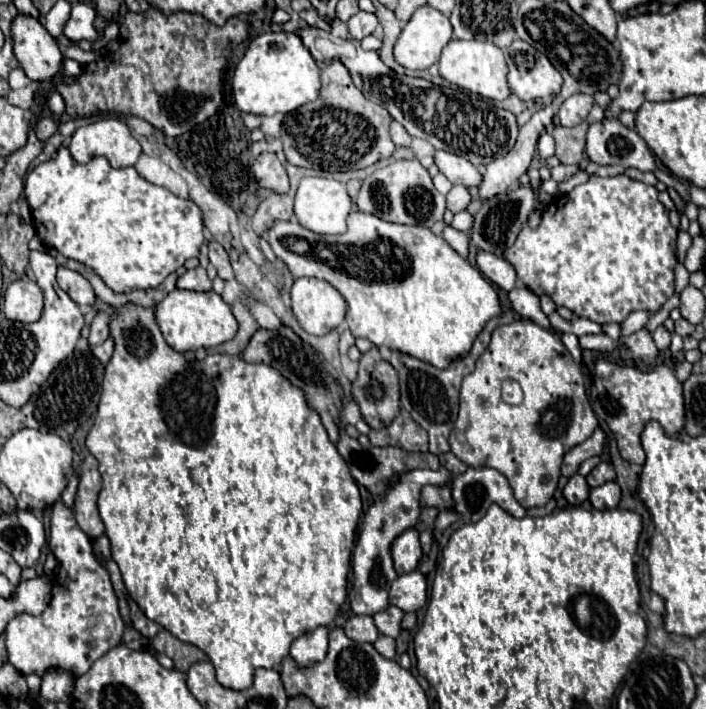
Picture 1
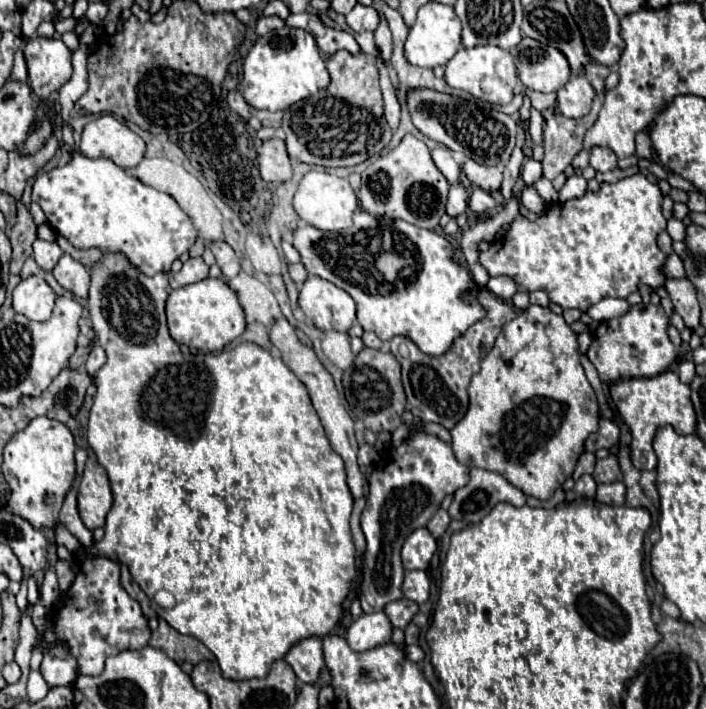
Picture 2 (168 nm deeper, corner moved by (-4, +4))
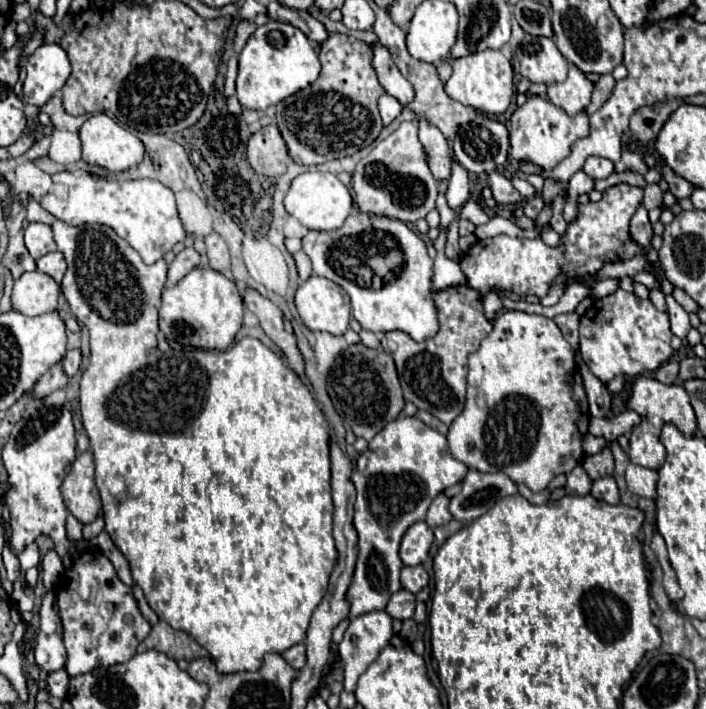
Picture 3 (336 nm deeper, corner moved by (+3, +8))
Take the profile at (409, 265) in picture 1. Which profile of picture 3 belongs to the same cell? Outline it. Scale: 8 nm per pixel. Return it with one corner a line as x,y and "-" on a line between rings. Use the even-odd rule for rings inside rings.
356,213
338,231
308,231
302,239
302,251
310,257
316,275
344,287
352,303
352,317
362,329
372,333
398,329
416,341
426,341
436,335
438,317
430,291
434,261
426,251
426,243
406,223
394,219
392,225
376,225
368,213
-
386,233
392,233
388,237
388,245
392,243
392,261
382,257
388,251
384,247
-
380,241
382,247
378,247

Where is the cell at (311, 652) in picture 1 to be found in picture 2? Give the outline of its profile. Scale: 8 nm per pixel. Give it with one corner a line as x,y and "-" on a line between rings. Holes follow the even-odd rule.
321,637
301,639
297,645
293,645
293,649
289,649
285,661
291,665
297,679
307,685
319,685
321,673
325,669

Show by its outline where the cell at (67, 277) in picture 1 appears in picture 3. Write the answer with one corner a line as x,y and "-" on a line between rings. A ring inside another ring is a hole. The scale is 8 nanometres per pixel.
54,251
54,253
46,253
40,259
36,259
36,267
38,267
38,271
54,277
60,283
62,275
66,271
66,261
60,251

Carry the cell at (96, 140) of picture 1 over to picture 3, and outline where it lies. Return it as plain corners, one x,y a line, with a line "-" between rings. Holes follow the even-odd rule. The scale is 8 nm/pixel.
106,113
92,115
88,121
84,121
84,125
80,127
80,139
82,139
84,161
88,165
98,165
102,169
108,169
110,173
122,173
130,167
136,167
144,159
142,141
130,131
122,129
118,123
114,123

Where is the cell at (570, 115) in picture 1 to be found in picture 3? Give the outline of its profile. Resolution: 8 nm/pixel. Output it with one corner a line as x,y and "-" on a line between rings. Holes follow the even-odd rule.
570,65
568,71
568,79
562,83
554,83
548,85
548,99
562,107
568,115
576,115
578,111
586,109
586,105
590,103
590,95
592,95
592,81
574,65

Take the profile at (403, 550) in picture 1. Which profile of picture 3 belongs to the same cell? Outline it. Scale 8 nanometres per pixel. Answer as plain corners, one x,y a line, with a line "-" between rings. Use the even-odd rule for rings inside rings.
424,521
414,523
402,537
402,545
400,545
402,563
404,565
420,565
428,557
432,541
434,541
434,535
432,535
430,527

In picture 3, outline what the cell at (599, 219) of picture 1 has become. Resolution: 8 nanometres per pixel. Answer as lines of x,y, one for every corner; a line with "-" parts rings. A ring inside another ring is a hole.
628,183
608,187
598,203
578,205
578,219
572,221
558,247
548,247
540,239
520,239
508,235
496,235
476,241
462,257
460,269
468,279
468,287
480,295
492,289
506,289
516,295
544,297
558,273
568,277
568,283
590,283
592,273
606,261
626,261
634,255
642,255
644,249
630,237
630,217
642,205
642,189

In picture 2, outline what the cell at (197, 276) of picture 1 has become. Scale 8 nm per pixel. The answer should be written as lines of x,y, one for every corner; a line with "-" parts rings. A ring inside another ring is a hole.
195,257
195,259
189,259
187,263
183,263
183,269
173,275
171,287
173,289
185,287
185,285
191,285
191,283
203,281
207,277
209,277
209,265
205,265
205,261
201,257

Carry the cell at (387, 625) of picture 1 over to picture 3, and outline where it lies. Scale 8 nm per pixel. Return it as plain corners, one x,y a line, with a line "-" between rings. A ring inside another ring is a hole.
400,589
398,593
392,595
392,599
386,607
386,613
394,619
408,619
408,617
414,615
414,607
416,607
414,595
406,589

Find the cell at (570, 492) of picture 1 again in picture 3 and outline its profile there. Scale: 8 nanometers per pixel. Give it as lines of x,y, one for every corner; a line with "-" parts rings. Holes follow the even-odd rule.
578,465
572,469
572,473
568,475
568,483
566,483
566,493
568,495
588,495
592,487
592,479
588,477
588,473

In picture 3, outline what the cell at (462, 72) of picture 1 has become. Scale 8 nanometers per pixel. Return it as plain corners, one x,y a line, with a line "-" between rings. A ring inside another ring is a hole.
494,49
478,51
468,57
460,57
452,61
452,77
446,81
446,93
460,101
462,105
468,105
472,109
478,109
488,115
500,115
506,113
512,97
514,97
514,83
512,83
512,65
510,61

